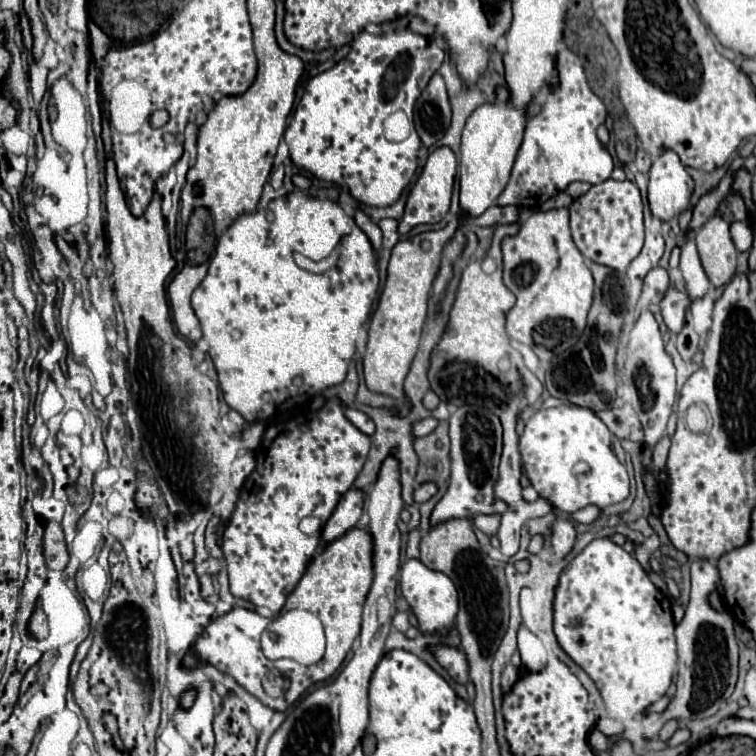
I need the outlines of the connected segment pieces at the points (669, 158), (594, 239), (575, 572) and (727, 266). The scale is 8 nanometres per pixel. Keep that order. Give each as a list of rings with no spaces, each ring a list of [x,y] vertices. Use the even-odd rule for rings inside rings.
[[[673,151],[659,155],[649,169],[649,209],[653,217],[669,221],[689,209],[693,179]]]
[[[607,179],[599,185],[593,185],[583,197],[575,199],[569,207],[571,233],[583,257],[617,271],[625,271],[643,247],[645,238],[643,207],[637,185],[631,181],[615,181],[615,179]]]
[[[609,537],[593,539],[559,575],[553,597],[553,631],[561,649],[593,679],[597,685],[607,715],[617,721],[633,719],[651,703],[661,699],[675,673],[677,647],[675,623],[671,617],[669,599],[651,583],[639,561]]]
[[[719,215],[711,217],[697,231],[697,251],[713,287],[727,285],[737,267],[737,249],[729,235],[729,223]]]

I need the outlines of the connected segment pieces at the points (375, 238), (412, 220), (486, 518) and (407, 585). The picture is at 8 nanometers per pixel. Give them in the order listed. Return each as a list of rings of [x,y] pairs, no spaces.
[[[357,209],[357,213],[355,213],[355,221],[357,221],[357,225],[365,231],[365,235],[369,237],[373,249],[379,251],[379,249],[381,249],[381,229],[379,229],[361,209]]]
[[[437,147],[425,167],[421,177],[417,179],[413,191],[407,197],[407,205],[405,205],[405,213],[399,219],[399,233],[405,235],[409,233],[411,227],[421,225],[421,223],[439,223],[445,213],[449,211],[449,203],[451,203],[451,193],[453,193],[453,181],[455,181],[455,173],[457,173],[457,161],[455,161],[455,153],[449,147]]]
[[[491,513],[491,515],[477,515],[477,517],[473,517],[473,525],[475,525],[477,529],[481,529],[483,533],[487,533],[489,537],[497,533],[497,529],[499,529],[499,521],[501,521],[501,515],[497,515],[497,513]]]
[[[409,559],[401,567],[399,587],[401,587],[403,597],[411,605],[411,611],[417,615],[419,629],[423,633],[433,633],[433,631],[445,633],[453,625],[453,619],[457,615],[457,589],[445,573],[431,571],[419,559]]]

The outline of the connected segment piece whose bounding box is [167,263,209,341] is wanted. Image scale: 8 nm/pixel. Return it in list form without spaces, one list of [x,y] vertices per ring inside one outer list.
[[[185,263],[185,267],[171,279],[167,289],[173,323],[177,325],[177,331],[189,341],[197,341],[201,337],[201,325],[191,307],[191,295],[203,281],[207,267],[209,267],[207,263],[201,265]]]

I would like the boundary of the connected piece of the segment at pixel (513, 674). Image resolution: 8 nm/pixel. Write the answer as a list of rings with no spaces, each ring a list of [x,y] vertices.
[[[507,665],[507,667],[503,669],[503,675],[501,675],[501,691],[503,691],[503,693],[509,693],[509,691],[513,689],[513,685],[517,683],[517,679],[519,679],[517,667]]]

